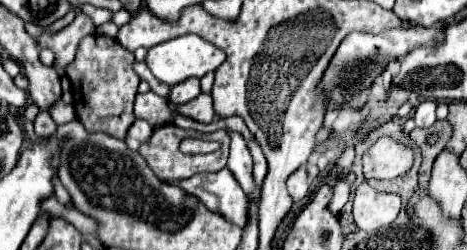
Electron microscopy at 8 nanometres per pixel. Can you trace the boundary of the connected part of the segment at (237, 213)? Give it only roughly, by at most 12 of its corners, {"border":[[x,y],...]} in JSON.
{"border":[[229,168],[173,182],[245,228],[249,202]]}

